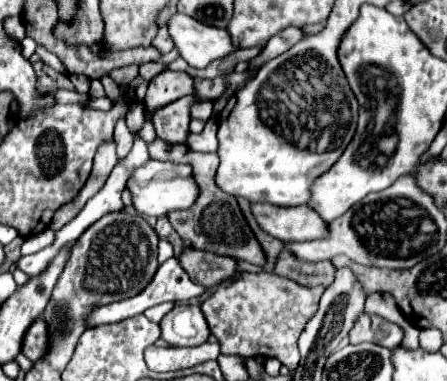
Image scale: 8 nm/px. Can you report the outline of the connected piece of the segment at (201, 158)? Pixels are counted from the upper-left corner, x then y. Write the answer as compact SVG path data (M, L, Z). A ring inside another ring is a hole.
M156 137L152 143L148 143L148 153L150 153L150 159L156 159L156 161L170 161L176 165L184 163L184 165L192 167L192 175L194 175L194 181L200 191L196 201L188 209L168 213L170 225L176 229L176 233L182 239L192 241L192 247L212 251L216 255L234 257L234 259L248 261L254 265L264 265L264 261L266 261L264 253L262 253L256 237L252 235L240 207L236 205L236 199L232 195L226 195L224 191L218 191L218 187L214 183L214 171L218 167L216 153L196 153L188 145L182 145L182 143L168 145L160 137Z

